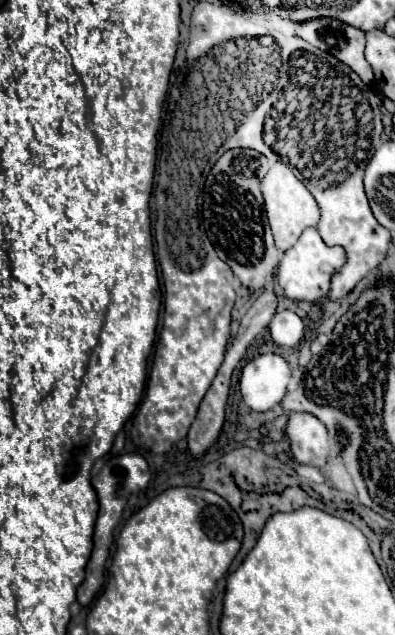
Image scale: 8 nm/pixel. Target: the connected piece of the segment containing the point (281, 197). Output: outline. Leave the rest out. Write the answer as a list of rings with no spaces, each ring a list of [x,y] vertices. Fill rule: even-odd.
[[[282,162],[272,164],[266,178],[262,180],[262,194],[264,194],[264,204],[266,204],[266,216],[268,216],[276,246],[280,250],[292,248],[306,228],[318,224],[320,208],[314,196],[308,192],[308,188],[294,176],[294,172],[286,164]]]

